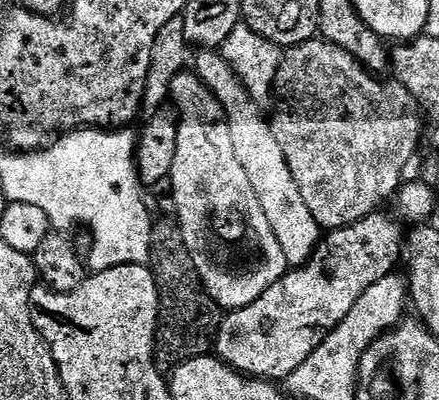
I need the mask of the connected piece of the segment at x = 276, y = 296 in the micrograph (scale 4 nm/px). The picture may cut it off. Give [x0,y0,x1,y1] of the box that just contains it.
[212,213,404,381]

